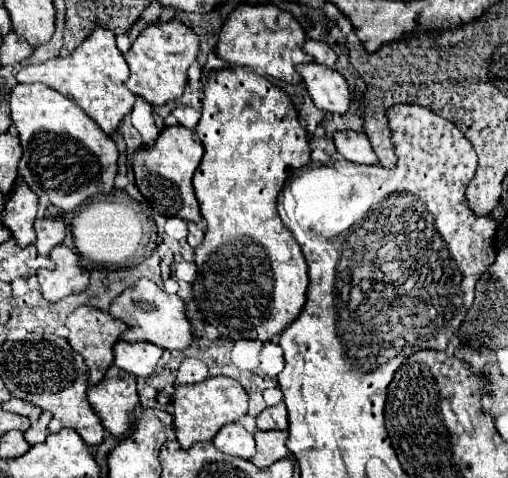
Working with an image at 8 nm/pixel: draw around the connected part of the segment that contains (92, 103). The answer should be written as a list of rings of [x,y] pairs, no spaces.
[[[96,28],[72,54],[66,58],[52,58],[42,64],[26,66],[18,72],[18,82],[42,82],[60,94],[72,98],[96,124],[106,132],[112,134],[122,118],[132,110],[136,96],[126,88],[128,78],[128,62],[124,60],[122,52],[116,48],[116,36],[112,30]]]

